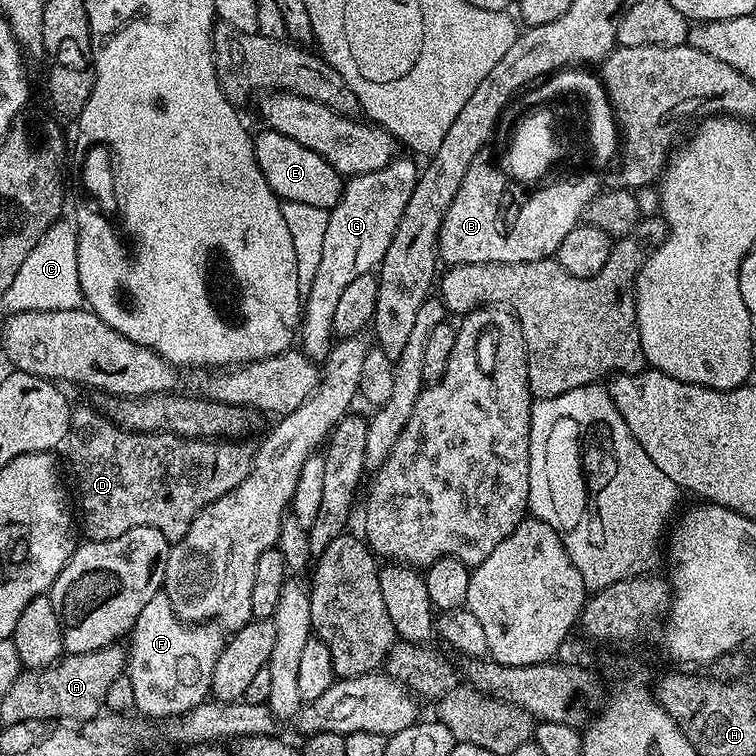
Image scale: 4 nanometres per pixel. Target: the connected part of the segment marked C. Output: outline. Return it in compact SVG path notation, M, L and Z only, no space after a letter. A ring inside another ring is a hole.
M67 218L56 220L34 249L23 259L13 282L2 298L2 304L13 312L49 312L70 310L83 305L81 288L82 265L79 261L80 234L75 223Z

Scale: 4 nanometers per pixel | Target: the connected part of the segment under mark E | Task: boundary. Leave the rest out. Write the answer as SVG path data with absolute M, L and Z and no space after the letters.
M265 127L263 131L255 133L252 145L272 193L281 201L307 202L310 206L331 210L344 192L345 177L336 172L330 162L314 154L314 150L306 150L302 142L294 142L294 138L286 138L286 134L278 134L273 128Z

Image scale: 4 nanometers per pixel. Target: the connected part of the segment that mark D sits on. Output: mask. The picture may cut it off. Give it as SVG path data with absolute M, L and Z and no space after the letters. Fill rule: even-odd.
M88 404L75 405L72 408L66 441L66 472L74 489L78 528L79 531L80 528L84 531L85 541L118 538L118 534L126 534L126 530L134 530L138 526L162 530L169 542L181 540L186 530L190 530L190 522L194 522L199 512L210 502L230 494L230 490L238 487L252 469L254 448L253 445L244 444L248 442L187 440L184 436L171 436L168 432L128 432L93 405L92 408Z

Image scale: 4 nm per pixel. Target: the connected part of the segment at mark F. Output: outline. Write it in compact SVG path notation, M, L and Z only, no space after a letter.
M163 594L150 598L150 602L146 602L146 607L142 609L142 614L138 614L136 625L130 633L132 645L127 645L126 648L126 674L134 686L135 711L152 720L167 722L172 717L186 714L205 703L212 691L214 662L218 662L218 654L222 654L225 639L225 633L219 624L190 624L179 620Z

